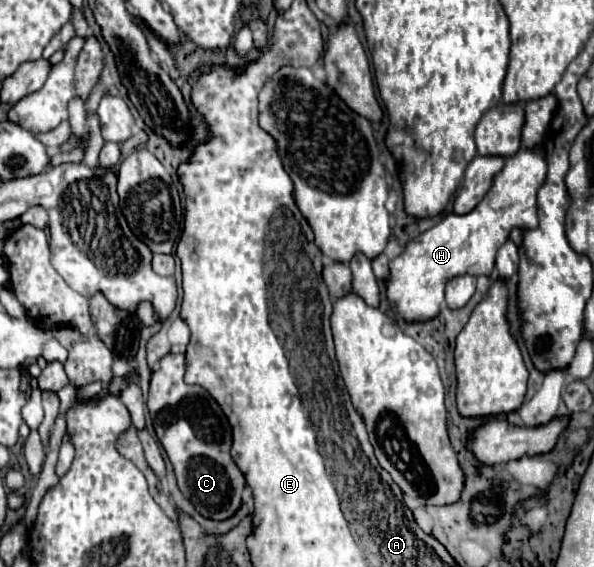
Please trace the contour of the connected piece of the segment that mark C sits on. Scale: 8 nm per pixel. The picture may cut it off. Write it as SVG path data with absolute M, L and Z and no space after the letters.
M175 353L165 355L161 359L159 371L155 371L151 377L147 407L149 407L153 425L155 425L155 433L175 469L175 477L177 477L177 485L181 493L195 505L199 515L207 519L215 519L215 521L225 521L239 511L241 493L245 489L245 477L229 453L231 451L231 427L229 427L225 413L217 405L217 401L203 387L187 385L183 381L183 375L185 375L185 355L175 355Z

